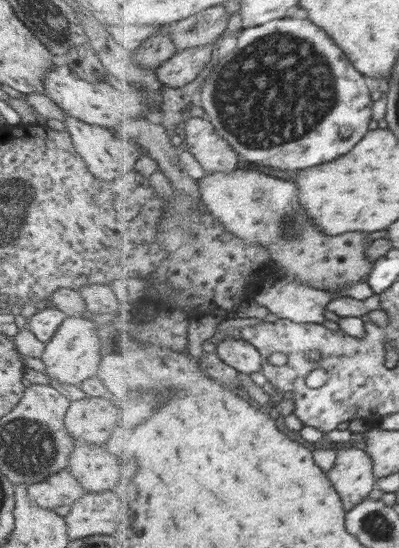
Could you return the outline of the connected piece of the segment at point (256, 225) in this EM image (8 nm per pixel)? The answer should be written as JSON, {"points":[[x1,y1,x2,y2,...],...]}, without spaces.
{"points":[[237,169,229,173,207,174,198,184,205,208,228,232,247,243,257,243,257,246,269,249,274,264,295,275,300,284,343,296,347,286,369,282,376,262,365,256,371,247,371,238,361,232,343,236,327,236,321,232,303,212,295,184,265,172]]}

